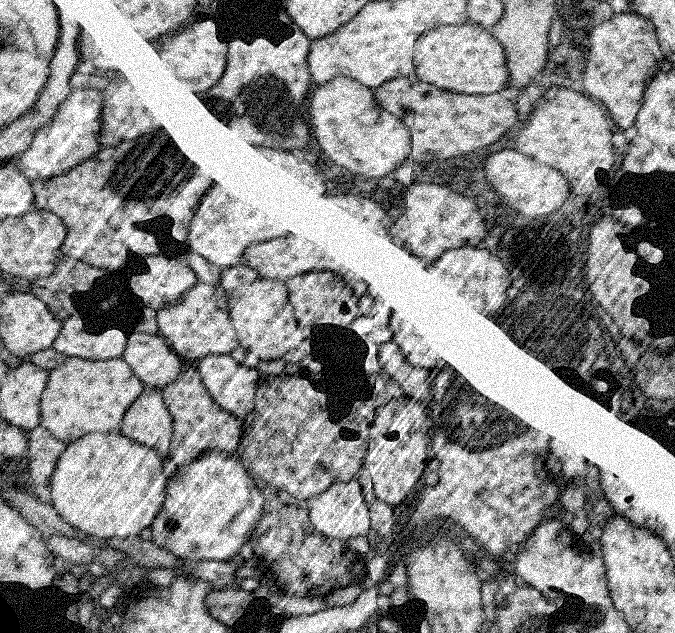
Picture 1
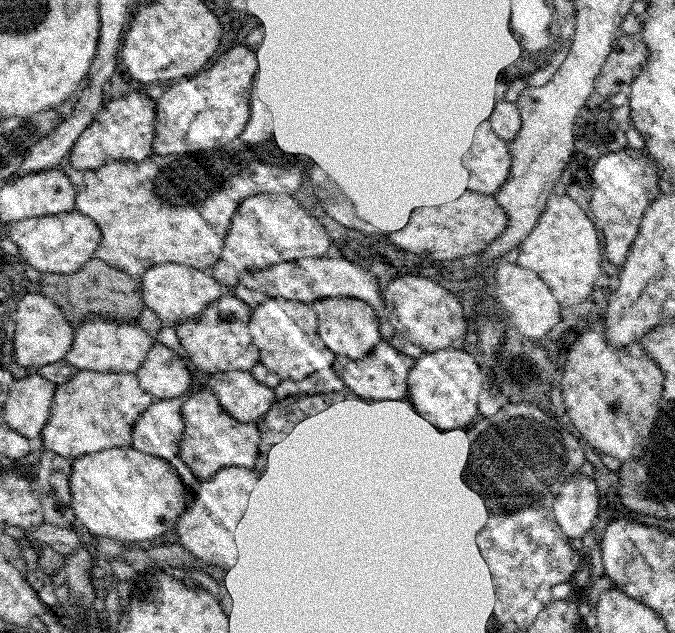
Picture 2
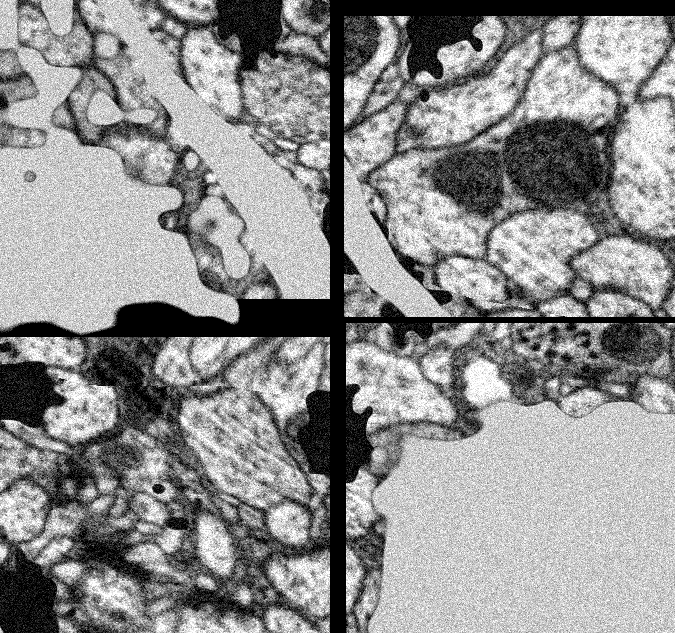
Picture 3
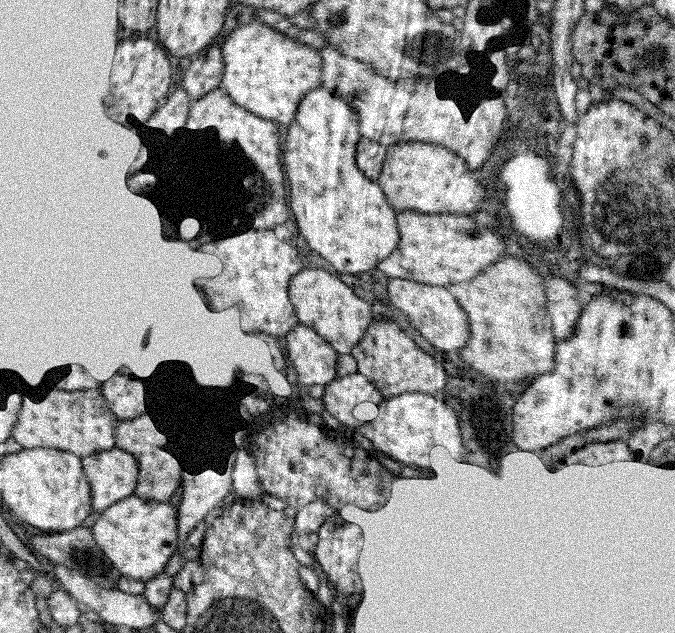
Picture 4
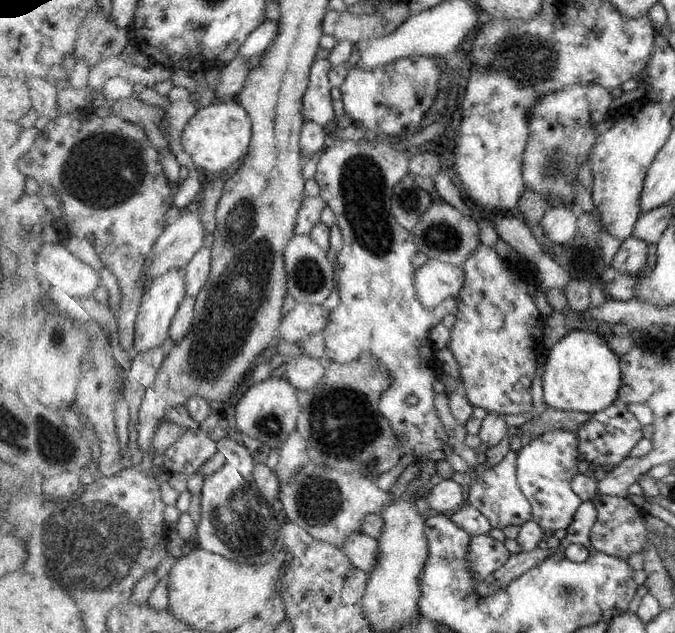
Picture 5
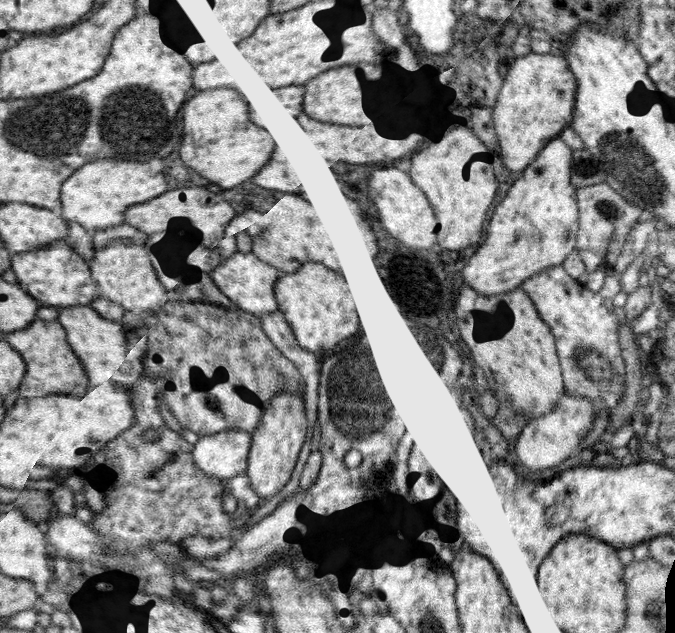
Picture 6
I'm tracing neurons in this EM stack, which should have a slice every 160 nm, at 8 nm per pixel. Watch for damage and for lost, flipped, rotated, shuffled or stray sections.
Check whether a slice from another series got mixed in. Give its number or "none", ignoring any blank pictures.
5

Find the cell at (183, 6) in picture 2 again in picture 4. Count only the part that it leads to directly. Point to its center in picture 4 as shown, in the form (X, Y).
(128, 89)

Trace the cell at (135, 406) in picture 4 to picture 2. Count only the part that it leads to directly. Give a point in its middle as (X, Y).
(166, 375)

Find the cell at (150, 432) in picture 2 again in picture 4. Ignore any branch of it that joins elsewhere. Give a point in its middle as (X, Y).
(113, 476)

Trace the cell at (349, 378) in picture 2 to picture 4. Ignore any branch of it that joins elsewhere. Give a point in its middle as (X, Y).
(352, 400)

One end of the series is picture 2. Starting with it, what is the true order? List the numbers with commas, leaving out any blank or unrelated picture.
2, 1, 6, 3, 4

